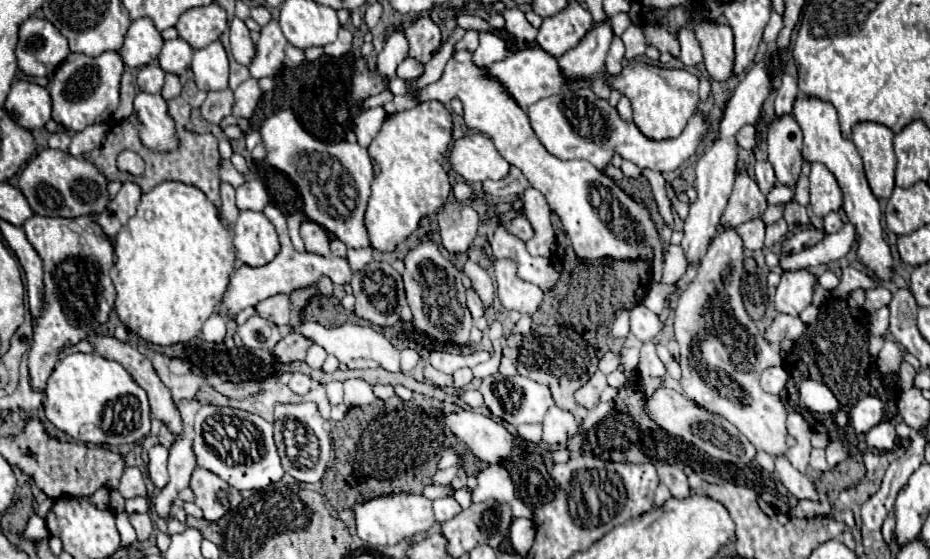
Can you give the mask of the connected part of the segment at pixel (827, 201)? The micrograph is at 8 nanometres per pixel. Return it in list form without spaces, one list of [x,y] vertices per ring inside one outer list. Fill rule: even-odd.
[[[819,162],[811,164],[811,208],[817,216],[827,216],[829,212],[841,210],[843,196],[835,176]]]

